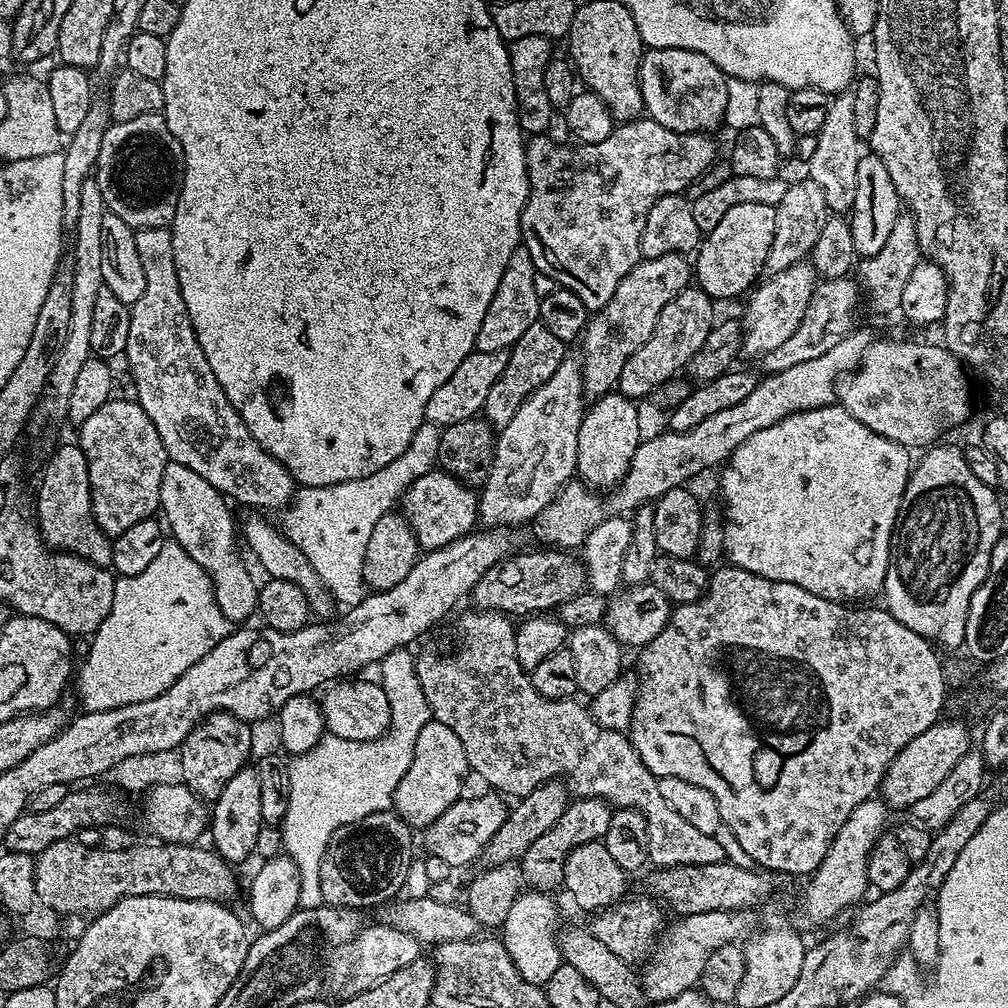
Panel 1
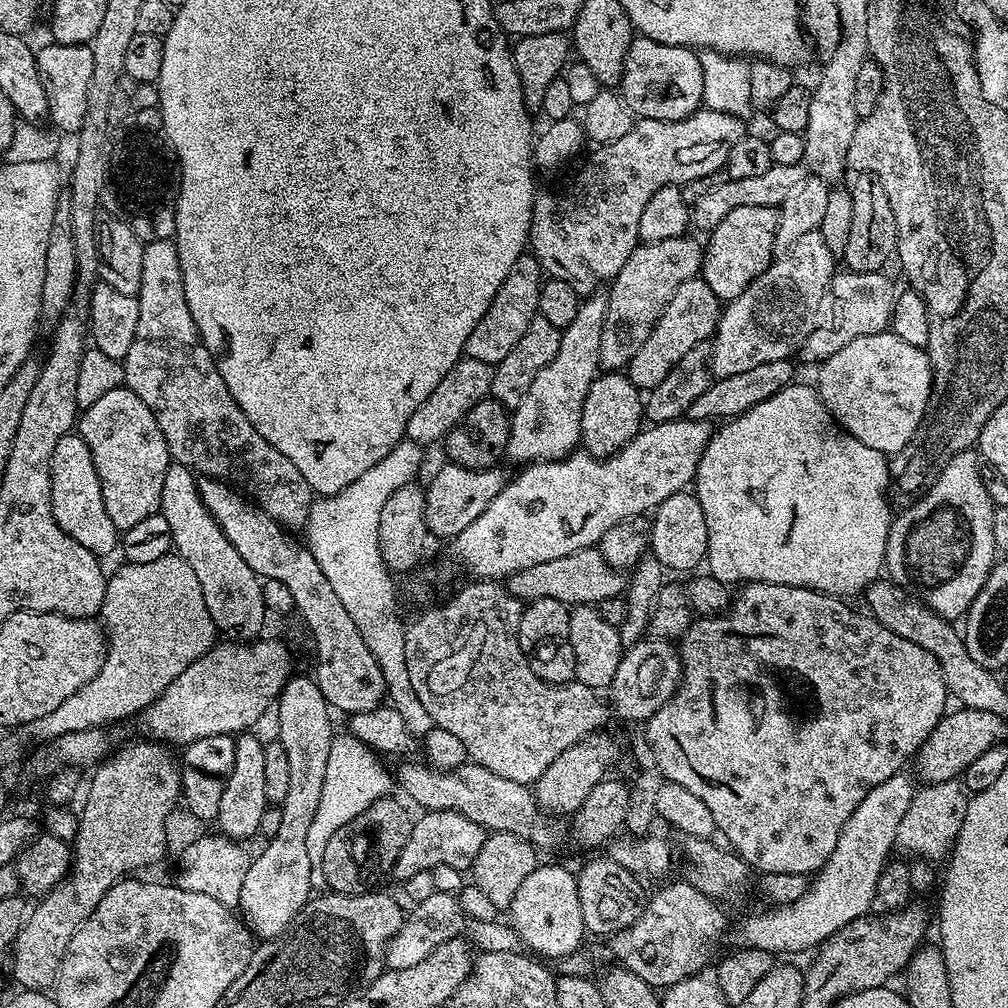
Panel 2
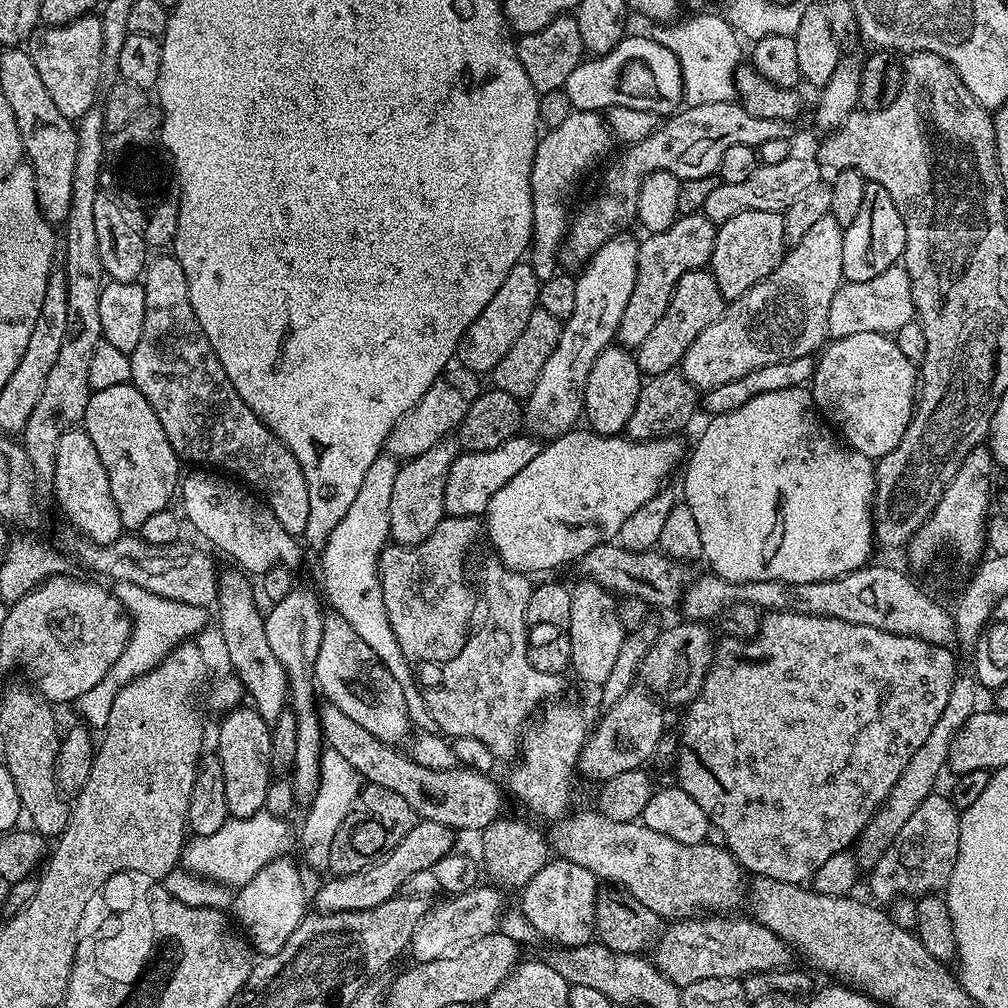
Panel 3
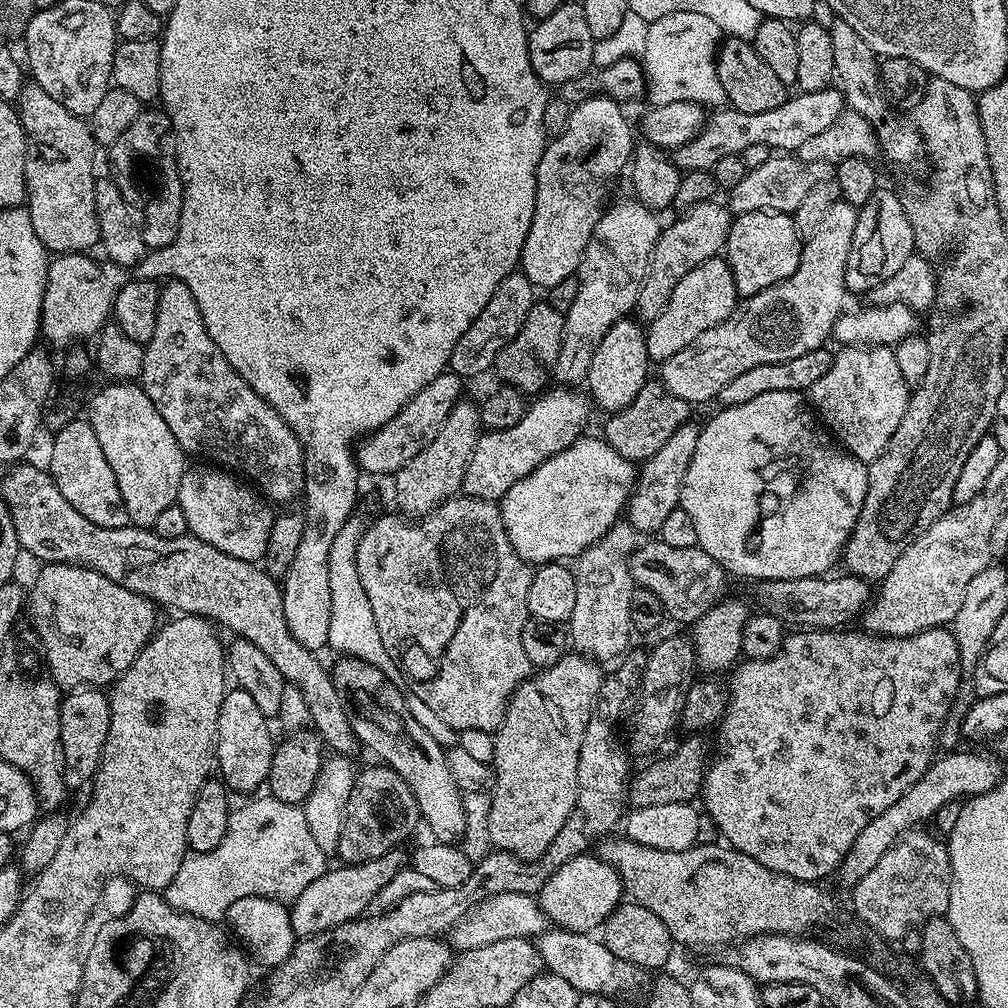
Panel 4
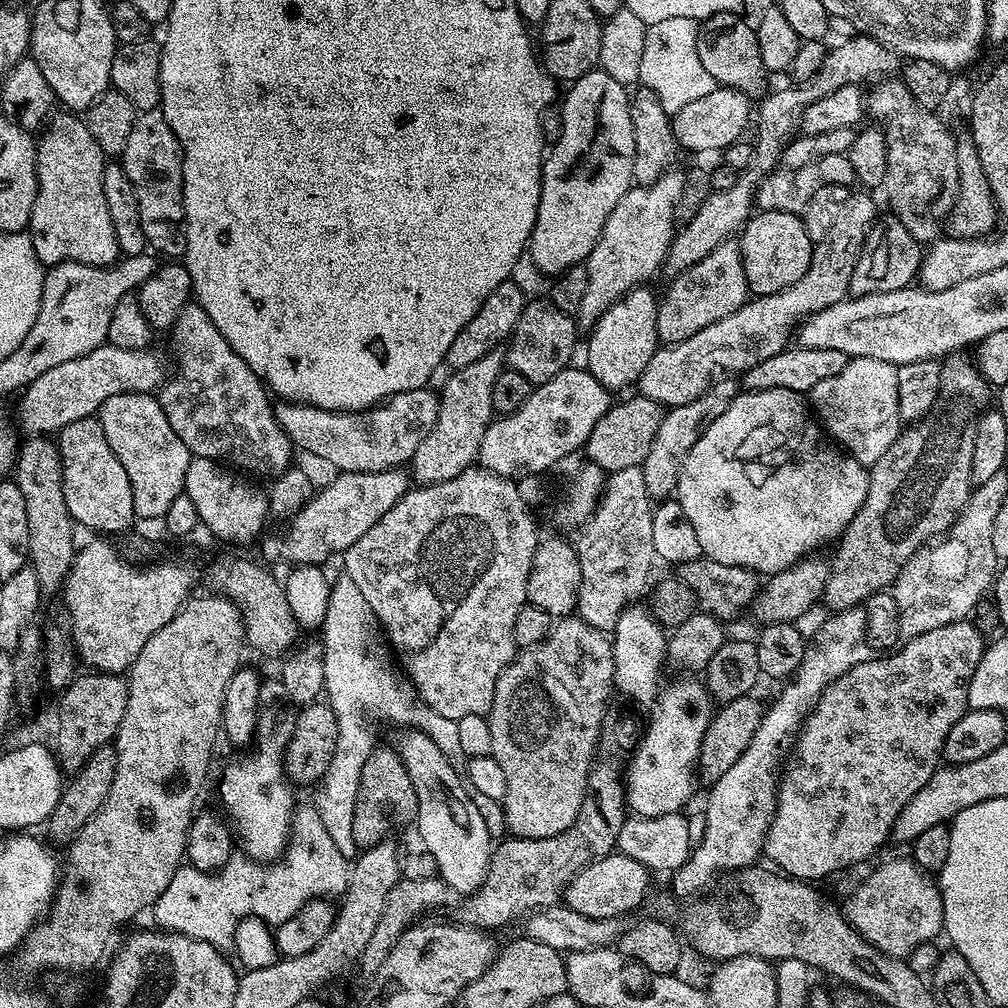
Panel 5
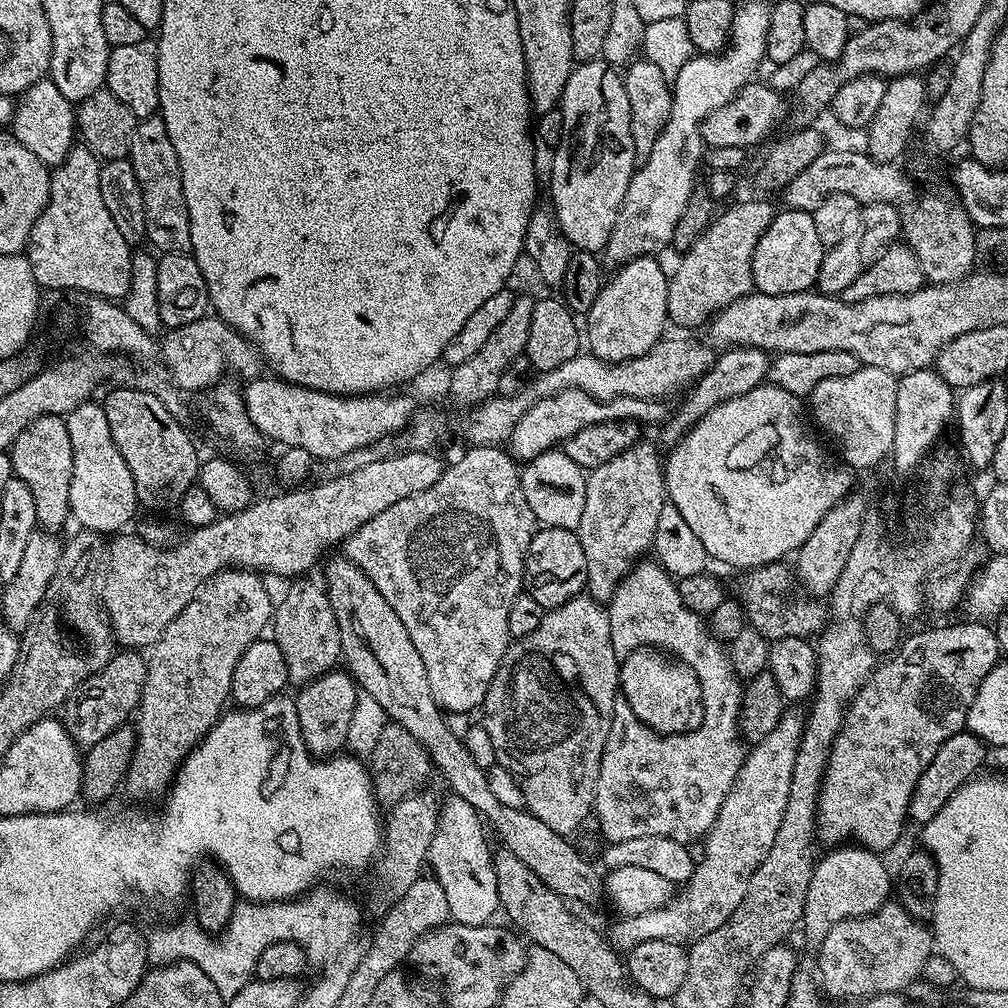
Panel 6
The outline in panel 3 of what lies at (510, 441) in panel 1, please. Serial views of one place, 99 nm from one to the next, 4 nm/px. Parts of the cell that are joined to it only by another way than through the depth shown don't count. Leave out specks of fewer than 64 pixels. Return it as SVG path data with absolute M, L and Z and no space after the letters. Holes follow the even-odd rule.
M621 234L607 240L579 269L574 314L563 321L558 346L554 346L554 354L546 358L546 366L542 366L538 383L526 401L524 424L533 437L555 438L573 431L579 420L581 423L586 378L590 378L590 370L594 370L598 354L616 340L618 322L622 322L626 302L630 302L630 294L634 290L640 246L637 237L628 235L632 234Z

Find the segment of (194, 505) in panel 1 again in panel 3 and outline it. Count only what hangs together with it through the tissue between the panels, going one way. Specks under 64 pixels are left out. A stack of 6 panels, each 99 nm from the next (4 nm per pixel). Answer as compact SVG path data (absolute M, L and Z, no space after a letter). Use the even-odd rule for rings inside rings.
M221 571L216 585L218 609L220 608L220 640L224 643L224 652L228 655L229 662L236 667L234 669L236 679L243 684L250 700L252 696L251 703L256 711L275 718L278 713L285 711L289 703L288 675L282 662L274 658L274 650L270 650L270 642L266 642L264 616L262 608L260 612L259 606L256 605L257 593L254 591L253 581L251 584L248 581L251 579L243 571L231 571Z

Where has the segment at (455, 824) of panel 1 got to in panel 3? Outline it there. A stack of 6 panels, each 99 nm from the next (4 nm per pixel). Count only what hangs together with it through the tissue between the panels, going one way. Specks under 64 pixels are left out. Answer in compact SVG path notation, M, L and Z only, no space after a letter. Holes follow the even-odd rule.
M417 819L416 825L390 850L366 870L358 870L345 876L333 875L317 892L314 892L314 904L320 912L349 912L350 910L370 910L374 906L382 906L390 898L394 898L403 889L411 876L418 870L426 870L434 866L439 859L453 851L453 829L442 826L438 822Z

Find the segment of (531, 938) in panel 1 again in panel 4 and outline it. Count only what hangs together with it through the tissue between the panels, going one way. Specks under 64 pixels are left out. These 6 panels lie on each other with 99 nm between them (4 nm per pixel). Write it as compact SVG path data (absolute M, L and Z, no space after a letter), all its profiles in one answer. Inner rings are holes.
M585 854L570 858L570 862L558 866L558 870L554 870L554 874L550 874L548 881L540 887L538 899L545 917L557 929L592 934L621 904L624 895L620 875L605 860L601 860L599 855Z

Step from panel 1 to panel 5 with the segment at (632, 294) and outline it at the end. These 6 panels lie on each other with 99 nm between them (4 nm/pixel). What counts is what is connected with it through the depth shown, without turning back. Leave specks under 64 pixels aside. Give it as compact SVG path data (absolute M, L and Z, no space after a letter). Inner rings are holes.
M857 34L848 39L841 39L836 45L837 48L829 47L825 51L822 66L818 66L818 74L814 74L814 78L789 83L789 88L780 88L772 93L769 91L763 97L765 100L761 102L760 108L758 104L760 129L757 130L756 136L754 135L754 158L750 158L750 166L739 172L736 184L730 186L730 190L712 191L706 202L702 202L702 210L698 210L698 214L694 214L694 218L690 218L690 222L682 225L673 235L672 244L668 248L668 257L664 259L662 265L663 275L668 275L668 278L682 275L690 266L702 262L702 258L706 258L706 254L710 254L714 246L731 241L748 223L749 216L754 212L756 187L780 164L784 146L797 133L802 114L806 106L810 106L810 102L818 102L818 98L826 98L826 94L834 94L834 90L842 86L851 84L864 86L901 71L901 57L893 48L886 47L875 36Z

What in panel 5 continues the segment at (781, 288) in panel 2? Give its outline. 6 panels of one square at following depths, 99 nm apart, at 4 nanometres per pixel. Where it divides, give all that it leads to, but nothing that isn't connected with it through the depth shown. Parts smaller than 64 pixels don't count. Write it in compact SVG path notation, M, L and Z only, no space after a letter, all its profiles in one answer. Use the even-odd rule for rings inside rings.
M864 190L849 191L846 202L842 202L842 206L838 210L838 218L834 218L834 224L830 226L830 230L826 230L826 238L815 241L810 266L806 270L806 274L802 274L802 278L798 278L798 282L794 282L794 286L786 286L786 290L782 290L778 294L749 299L747 304L734 310L734 314L722 318L722 322L714 322L714 326L706 326L706 330L698 330L698 334L677 344L657 347L654 358L650 358L646 370L642 370L640 375L639 395L650 398L668 408L677 408L686 402L694 402L694 398L701 396L711 386L713 380L721 374L742 374L750 366L758 366L758 362L766 362L766 358L774 358L774 354L783 352L785 348L789 347L791 340L788 339L791 336L793 339L794 333L803 321L818 310L826 310L826 306L834 306L839 300L845 299L848 296L848 283L854 274L854 266L860 257L868 229L878 219L876 204L867 195L871 196Z

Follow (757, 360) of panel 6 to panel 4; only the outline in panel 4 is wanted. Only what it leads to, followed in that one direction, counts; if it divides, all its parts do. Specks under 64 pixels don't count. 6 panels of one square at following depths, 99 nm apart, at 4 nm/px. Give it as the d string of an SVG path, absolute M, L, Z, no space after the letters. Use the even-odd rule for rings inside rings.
M695 422L678 426L678 430L674 430L674 434L670 434L667 442L649 460L645 460L639 465L636 486L633 488L631 496L628 497L626 505L627 523L634 526L637 534L659 533L662 522L666 522L666 517L675 508L680 507L680 495L686 478L686 470L690 466L690 458L694 458L694 446L698 446L700 430L701 425L695 424Z

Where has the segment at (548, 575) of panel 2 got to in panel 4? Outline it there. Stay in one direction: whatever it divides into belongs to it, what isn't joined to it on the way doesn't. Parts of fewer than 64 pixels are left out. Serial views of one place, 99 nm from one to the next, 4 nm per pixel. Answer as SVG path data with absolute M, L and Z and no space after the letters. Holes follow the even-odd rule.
M652 538L649 544L641 543L628 559L628 569L632 581L637 586L658 594L665 613L680 624L691 626L702 614L706 614L715 604L725 599L724 587L730 581L729 573L714 562L706 550L699 546L670 546L670 542Z

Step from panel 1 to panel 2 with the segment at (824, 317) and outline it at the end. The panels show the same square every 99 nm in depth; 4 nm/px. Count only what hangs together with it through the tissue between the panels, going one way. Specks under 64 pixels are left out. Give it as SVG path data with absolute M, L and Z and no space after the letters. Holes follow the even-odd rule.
M840 270L833 275L832 283L827 290L827 295L830 297L830 303L826 308L828 325L825 328L824 325L816 327L804 339L802 353L804 352L806 359L823 362L826 358L830 358L830 354L838 354L842 346L854 342L854 338L866 338L866 334L889 331L898 288L892 285L890 277L884 275L883 271L854 272L851 270Z

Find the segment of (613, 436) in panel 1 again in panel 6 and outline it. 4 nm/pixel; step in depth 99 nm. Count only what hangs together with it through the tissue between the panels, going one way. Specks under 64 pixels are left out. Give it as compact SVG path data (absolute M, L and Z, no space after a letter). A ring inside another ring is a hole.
M639 256L631 260L629 264L619 265L616 272L607 277L604 288L594 298L594 306L586 314L586 348L591 355L599 360L605 360L611 364L626 362L630 358L638 358L646 354L665 335L664 327L669 327L668 319L668 278L669 273L659 264L656 256Z

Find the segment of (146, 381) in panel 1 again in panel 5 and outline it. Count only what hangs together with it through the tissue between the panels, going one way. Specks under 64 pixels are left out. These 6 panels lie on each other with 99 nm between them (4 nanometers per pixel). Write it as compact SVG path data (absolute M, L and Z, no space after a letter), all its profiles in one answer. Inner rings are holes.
M189 302L184 307L182 314L178 314L172 324L170 335L176 339L176 348L180 351L180 365L177 366L176 373L173 376L171 373L160 385L158 399L166 414L166 422L174 426L174 434L178 434L182 442L186 442L193 457L217 460L222 465L231 466L253 477L275 478L282 475L293 463L294 445L282 430L282 426L278 426L276 410L273 401L268 401L270 392L264 381L256 377L254 370L250 370L250 366L246 366L246 362L238 358L238 354L234 354L226 338L218 334L214 322L210 322L206 310L202 310L200 304Z

